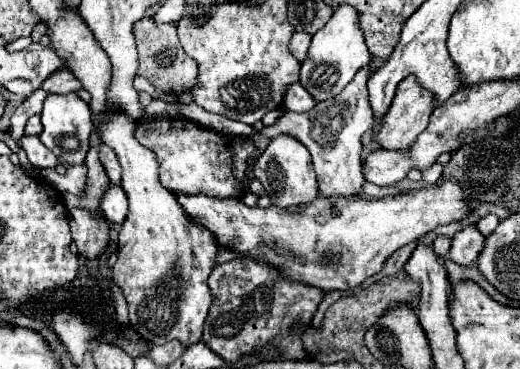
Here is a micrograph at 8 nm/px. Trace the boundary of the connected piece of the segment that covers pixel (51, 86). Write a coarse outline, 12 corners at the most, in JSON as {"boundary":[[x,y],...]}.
{"boundary":[[60,68],[42,82],[52,94],[70,94],[82,84]]}

